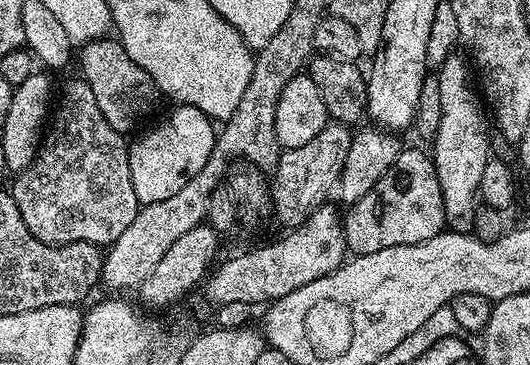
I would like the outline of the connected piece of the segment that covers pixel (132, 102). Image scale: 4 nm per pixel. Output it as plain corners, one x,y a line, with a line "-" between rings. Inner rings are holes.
117,38
97,39
85,44
81,51
81,78
86,80
92,93
96,93
96,105
100,105
100,113
104,113
108,125
123,133
137,132
137,127
157,109
160,100
159,89
152,77
148,77
148,73
144,73
144,69
140,69
132,57
128,57
124,45

